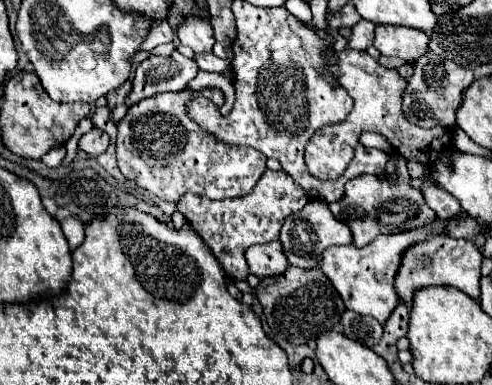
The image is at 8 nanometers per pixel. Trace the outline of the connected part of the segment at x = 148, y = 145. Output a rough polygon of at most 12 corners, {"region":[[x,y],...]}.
{"region":[[161,93],[117,125],[121,173],[177,203],[247,195],[267,169],[225,145]]}

